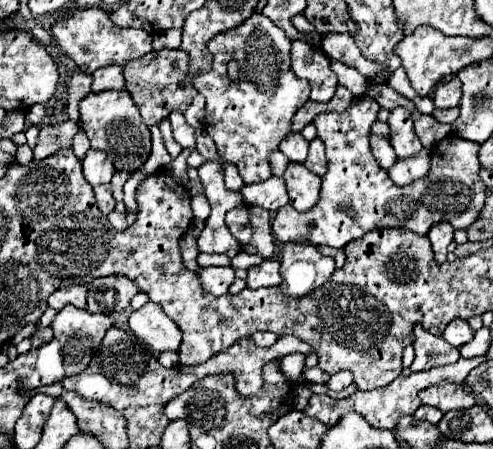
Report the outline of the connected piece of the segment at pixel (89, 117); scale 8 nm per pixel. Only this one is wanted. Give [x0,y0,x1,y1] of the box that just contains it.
[80,91,150,171]

